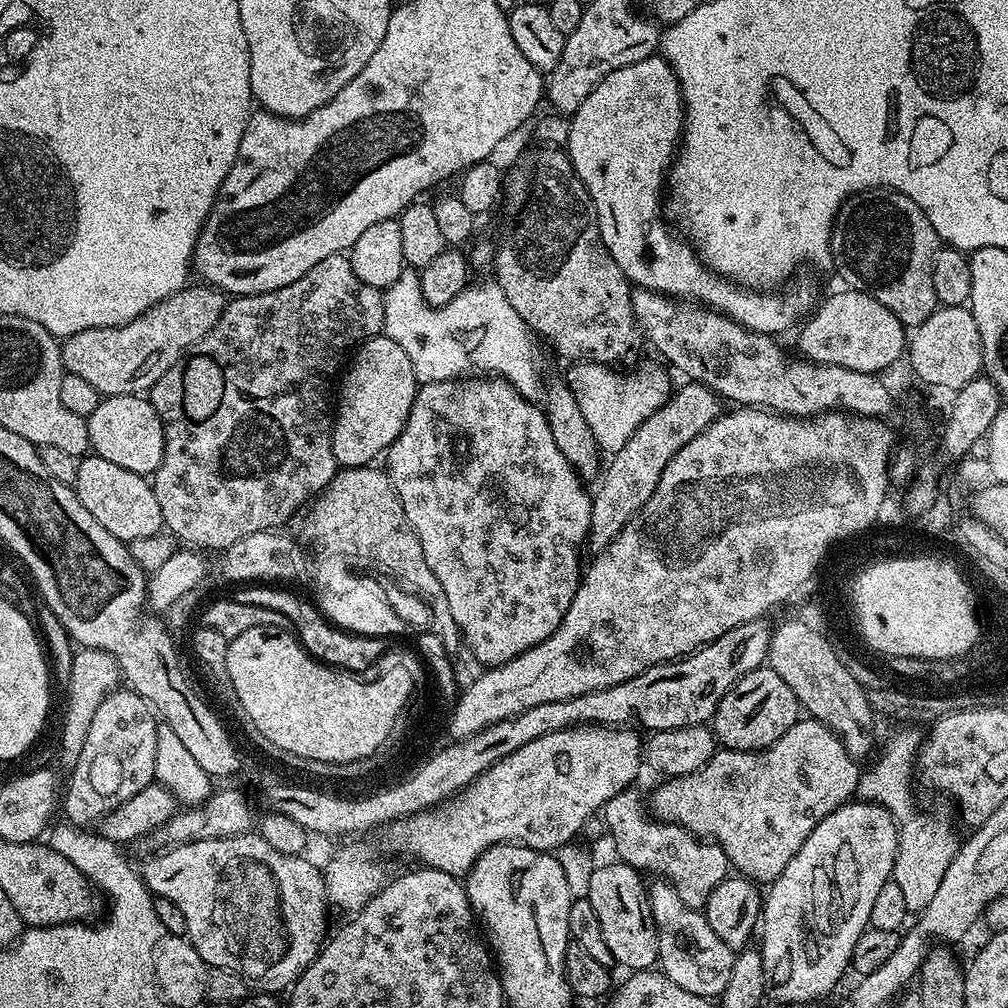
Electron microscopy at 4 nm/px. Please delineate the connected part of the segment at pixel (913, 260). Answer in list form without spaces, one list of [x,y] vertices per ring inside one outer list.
[[[869,190],[848,197],[838,210],[836,220],[832,223],[830,264],[836,267],[837,274],[845,280],[843,283],[847,287],[870,294],[870,298],[878,298],[878,302],[882,302],[882,306],[886,306],[886,310],[890,310],[890,314],[894,314],[905,329],[914,330],[926,322],[929,314],[929,309],[920,308],[920,304],[930,300],[932,263],[941,246],[940,236],[934,226],[930,226],[930,218],[918,206],[918,202],[910,202],[910,198],[901,192]]]

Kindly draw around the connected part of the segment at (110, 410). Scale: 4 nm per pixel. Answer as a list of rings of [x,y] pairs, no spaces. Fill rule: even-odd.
[[[143,395],[105,396],[94,410],[94,414],[90,414],[86,419],[88,421],[88,442],[95,455],[106,458],[106,462],[114,462],[114,466],[122,466],[122,470],[130,470],[145,478],[156,473],[164,457],[164,424],[158,418],[151,399]]]

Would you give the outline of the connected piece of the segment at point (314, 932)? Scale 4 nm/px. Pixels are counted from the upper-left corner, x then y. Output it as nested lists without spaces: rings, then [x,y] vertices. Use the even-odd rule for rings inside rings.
[[[250,831],[243,832],[241,836],[214,838],[206,842],[190,842],[189,844],[169,846],[156,854],[153,860],[145,862],[144,868],[142,867],[142,875],[144,885],[147,886],[153,897],[169,899],[174,902],[175,906],[178,906],[178,909],[182,910],[183,917],[186,918],[186,930],[188,932],[186,937],[209,969],[227,968],[228,971],[241,976],[249,989],[256,992],[280,994],[283,988],[284,991],[291,989],[297,978],[308,969],[310,962],[314,962],[314,958],[320,953],[321,947],[325,943],[326,933],[329,931],[328,912],[330,913],[330,905],[328,903],[328,891],[324,885],[323,871],[319,867],[315,868],[310,861],[304,859],[303,855],[281,854],[278,850],[274,850],[274,846],[270,846],[270,842],[266,842],[255,831]]]

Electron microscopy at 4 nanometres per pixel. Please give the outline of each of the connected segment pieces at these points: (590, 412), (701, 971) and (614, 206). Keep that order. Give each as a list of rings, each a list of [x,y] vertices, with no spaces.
[[[576,362],[569,368],[572,369],[566,375],[568,389],[574,394],[578,410],[582,410],[586,426],[590,426],[596,444],[604,454],[622,450],[630,434],[661,408],[674,391],[671,378],[656,364],[644,364],[628,373],[615,372],[615,367],[606,364],[587,362]]]
[[[653,879],[648,884],[648,901],[652,917],[656,923],[656,941],[658,942],[658,968],[670,982],[709,998],[719,998],[730,982],[730,970],[734,970],[736,952],[714,930],[710,930],[708,919],[699,908],[686,906],[678,898],[678,890],[670,886],[667,880]]]
[[[653,54],[642,62],[634,62],[606,74],[606,78],[602,78],[602,82],[598,82],[590,94],[586,94],[586,102],[582,102],[582,106],[571,113],[570,119],[572,125],[566,145],[568,157],[596,207],[598,230],[602,234],[602,242],[606,242],[606,250],[610,250],[610,258],[618,262],[625,278],[636,288],[649,288],[652,292],[663,292],[666,296],[685,302],[695,302],[713,312],[729,316],[731,320],[737,320],[751,332],[761,332],[770,337],[787,328],[795,329],[813,311],[818,295],[810,281],[797,279],[787,285],[788,292],[741,288],[708,268],[700,261],[687,239],[681,238],[675,231],[672,233],[664,225],[660,217],[660,192],[662,196],[666,177],[682,140],[684,99],[678,78],[663,55]]]

